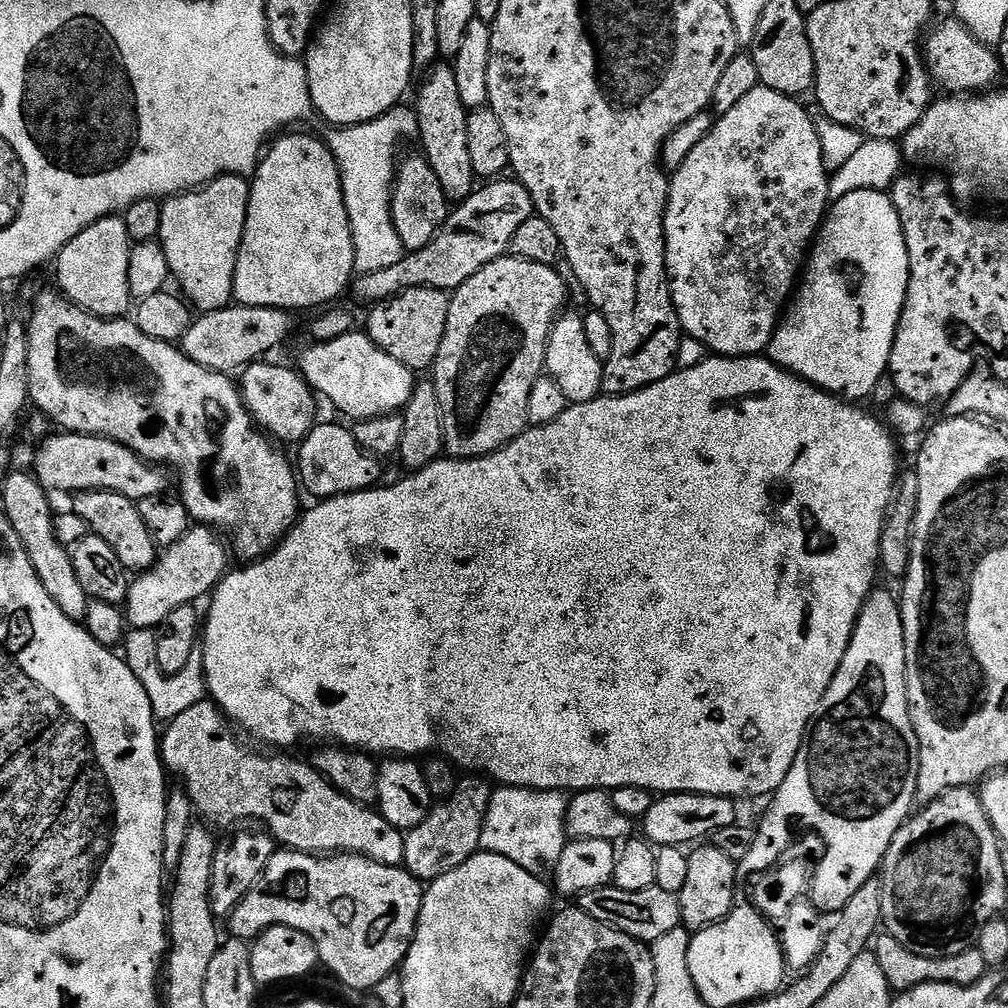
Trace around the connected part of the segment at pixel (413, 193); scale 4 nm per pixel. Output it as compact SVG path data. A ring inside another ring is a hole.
M423 154L408 156L399 161L396 169L396 183L392 186L392 217L402 238L402 246L408 252L422 250L438 234L438 230L446 222L450 211L448 195L442 190L442 182L438 182L438 174L430 166Z

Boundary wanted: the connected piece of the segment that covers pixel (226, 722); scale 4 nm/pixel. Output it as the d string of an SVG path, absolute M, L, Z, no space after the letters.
M205 698L197 705L191 706L167 721L162 732L162 759L165 769L176 776L181 776L183 787L188 789L192 807L205 816L212 826L221 824L231 829L240 826L243 820L257 820L277 845L294 852L311 852L313 854L355 854L366 856L386 866L401 867L406 854L405 833L390 826L386 818L375 807L360 804L342 794L327 778L312 767L311 763L295 760L292 754L272 754L251 752L246 745L240 744L238 737L232 733L233 725L228 716L221 711L211 699Z

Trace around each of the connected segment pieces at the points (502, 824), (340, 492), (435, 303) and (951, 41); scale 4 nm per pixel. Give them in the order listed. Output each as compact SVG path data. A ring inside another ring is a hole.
M500 786L495 789L490 798L490 806L486 810L486 822L482 826L481 849L492 856L501 856L509 860L513 869L529 872L543 877L544 872L551 873L556 867L556 860L562 854L564 847L570 843L566 830L566 810L569 797L559 790L538 790L537 788L509 788Z
M317 422L313 424L312 429L306 434L306 438L300 441L298 445L300 453L294 456L294 467L298 473L299 483L303 491L308 492L317 501L328 500L332 496L345 496L351 492L365 492L367 488L377 487L381 483L380 475L383 474L384 468L381 457L368 452L358 442L355 431L351 427L343 428L340 424L323 424Z
M405 288L400 295L383 300L369 311L372 313L368 316L366 334L382 352L398 358L406 367L431 369L438 346L442 346L442 334L446 334L449 299L449 293L438 288Z
M951 19L945 24L937 23L926 40L926 63L933 81L940 83L941 80L948 87L947 91L952 94L984 90L995 85L992 83L999 78L1002 70L999 55L989 45L983 44L967 25L961 23L959 19Z

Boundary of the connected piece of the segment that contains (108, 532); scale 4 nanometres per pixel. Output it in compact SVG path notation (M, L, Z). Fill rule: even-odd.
M105 488L94 489L92 492L75 493L71 511L77 512L88 523L91 535L106 538L114 552L130 572L141 572L156 562L158 545L150 536L146 522L142 522L142 514L137 501L126 498L117 492L108 492Z

